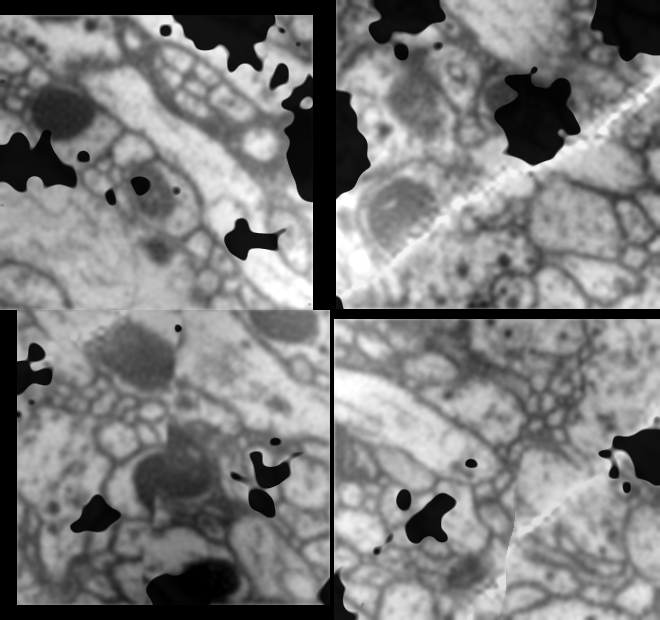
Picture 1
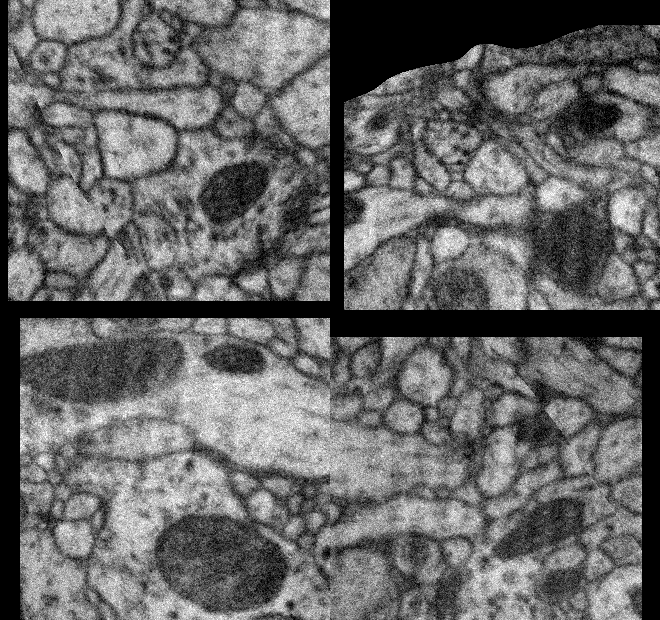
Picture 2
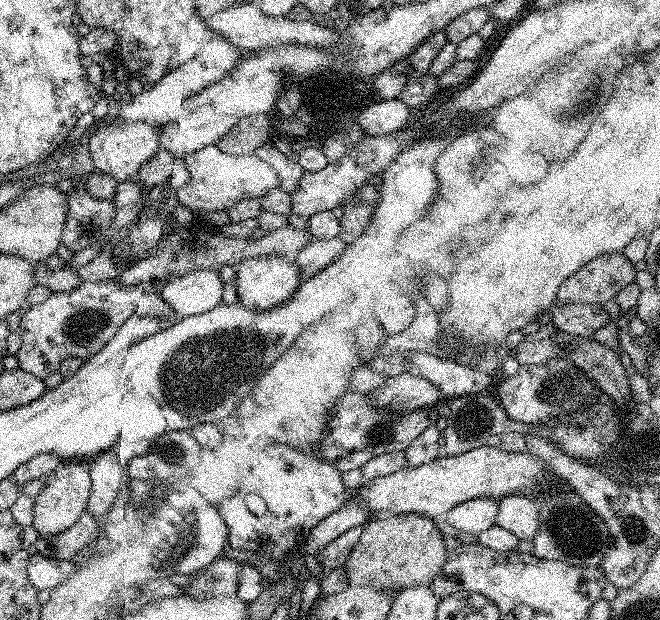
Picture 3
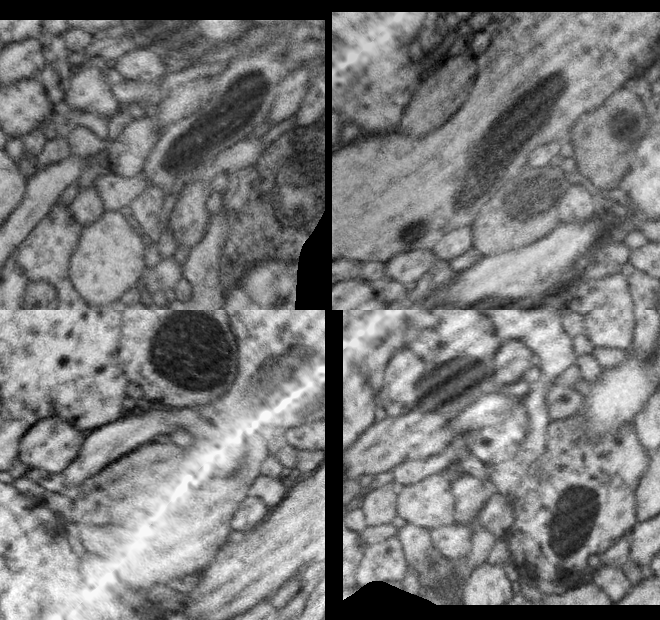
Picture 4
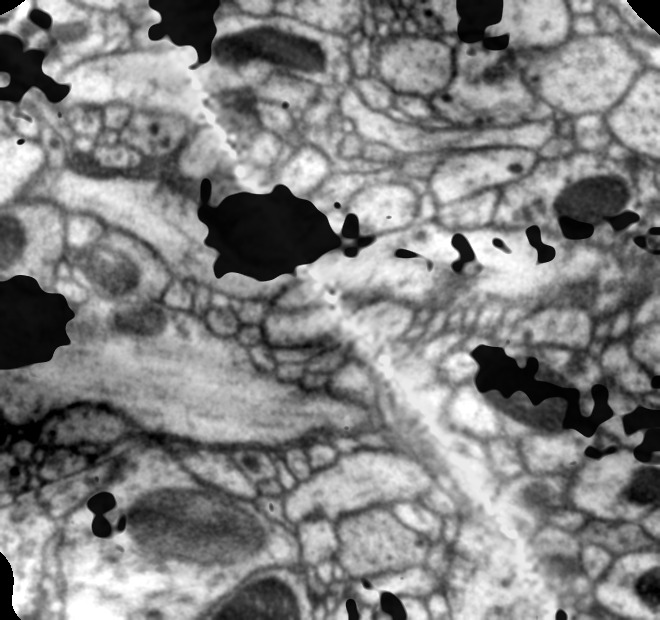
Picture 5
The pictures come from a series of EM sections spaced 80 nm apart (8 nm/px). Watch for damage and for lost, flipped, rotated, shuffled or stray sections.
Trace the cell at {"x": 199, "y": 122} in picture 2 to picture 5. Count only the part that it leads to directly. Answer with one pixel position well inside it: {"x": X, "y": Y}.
{"x": 404, "y": 138}

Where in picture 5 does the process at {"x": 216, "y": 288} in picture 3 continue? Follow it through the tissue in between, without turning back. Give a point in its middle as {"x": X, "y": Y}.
{"x": 465, "y": 174}

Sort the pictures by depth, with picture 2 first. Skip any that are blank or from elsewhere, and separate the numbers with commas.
2, 4, 5, 1, 3

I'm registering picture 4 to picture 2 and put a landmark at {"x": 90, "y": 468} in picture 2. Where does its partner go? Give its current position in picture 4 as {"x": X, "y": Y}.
{"x": 451, "y": 61}

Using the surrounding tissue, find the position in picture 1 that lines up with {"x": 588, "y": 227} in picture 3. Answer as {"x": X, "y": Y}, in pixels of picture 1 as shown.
{"x": 37, "y": 236}

